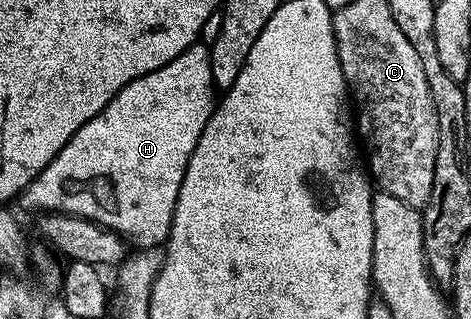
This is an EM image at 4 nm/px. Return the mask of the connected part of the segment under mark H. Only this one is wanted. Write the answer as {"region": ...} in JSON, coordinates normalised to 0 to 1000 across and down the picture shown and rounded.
{"region":[[[429,138],[408,141],[391,163],[382,163],[382,176],[374,176],[374,188],[357,188],[357,201],[348,201],[348,213],[331,213],[331,226],[314,226],[306,238],[274,257],[204,367],[180,382],[161,414],[161,426],[153,426],[153,439],[144,439],[144,451],[136,451],[136,464],[127,464],[121,489],[79,545],[72,571],[59,577],[59,589],[47,599],[42,633],[49,633],[64,658],[81,658],[79,665],[159,671],[172,683],[208,696],[214,708],[227,708],[229,718],[259,737],[278,762],[293,759],[285,765],[301,777],[312,771],[342,774],[365,715],[365,677],[374,665],[374,614],[382,608],[382,577],[391,564],[399,502],[408,502],[408,464],[416,464],[416,439],[425,439],[425,414],[433,414],[433,389],[442,389],[446,361],[454,354],[456,329],[459,273],[450,251],[444,154],[435,141],[429,144]]]}

